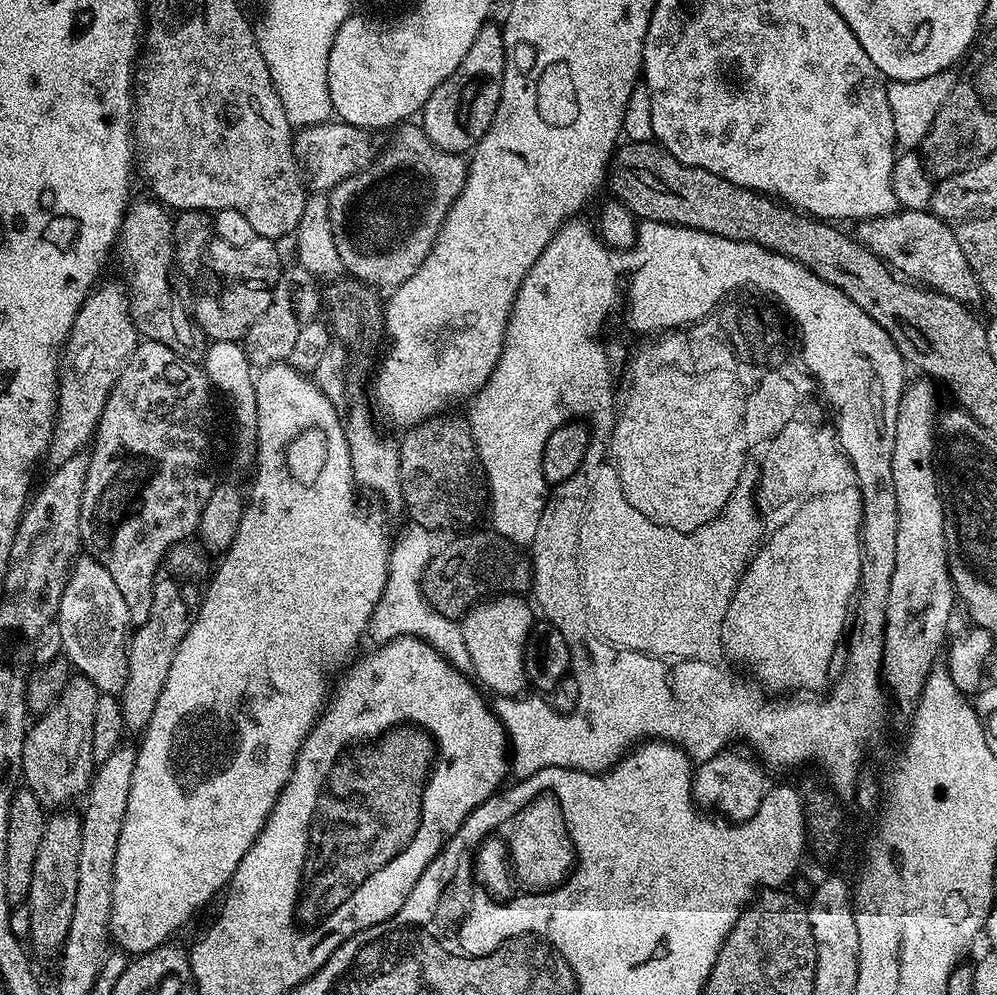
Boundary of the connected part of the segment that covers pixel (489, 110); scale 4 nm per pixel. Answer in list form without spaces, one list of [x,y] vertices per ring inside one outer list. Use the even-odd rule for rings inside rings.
[[[489,22],[478,30],[466,58],[458,62],[458,70],[430,94],[422,109],[422,127],[434,146],[447,152],[468,154],[490,130],[504,81],[504,30],[499,23]]]

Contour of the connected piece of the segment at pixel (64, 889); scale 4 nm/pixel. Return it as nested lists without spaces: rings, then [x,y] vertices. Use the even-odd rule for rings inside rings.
[[[56,810],[47,817],[46,823],[44,825],[44,833],[42,834],[42,842],[38,842],[38,854],[34,857],[34,874],[30,874],[30,890],[28,891],[28,899],[26,901],[28,909],[30,910],[30,930],[27,934],[27,939],[32,940],[30,943],[30,952],[33,957],[48,960],[57,955],[63,949],[64,943],[66,942],[66,934],[70,930],[70,918],[74,918],[74,894],[78,894],[78,854],[82,850],[82,830],[80,829],[81,817],[76,816],[72,810]]]

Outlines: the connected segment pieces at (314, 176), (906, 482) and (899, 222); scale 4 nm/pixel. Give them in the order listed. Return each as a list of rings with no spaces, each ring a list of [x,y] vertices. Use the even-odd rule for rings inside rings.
[[[343,122],[315,124],[299,129],[294,136],[296,158],[307,183],[316,192],[327,193],[338,182],[356,176],[372,165],[378,155],[376,140],[367,128]]]
[[[928,378],[916,379],[920,380],[913,384],[911,381],[902,394],[894,434],[892,477],[898,498],[898,542],[894,546],[894,574],[890,574],[888,605],[884,611],[882,665],[883,683],[887,691],[888,688],[892,691],[904,714],[915,708],[926,678],[945,651],[952,607],[958,604],[952,575],[948,573],[944,497],[940,495],[937,465],[932,465],[932,451],[938,448],[937,385]]]
[[[897,210],[888,216],[859,221],[855,228],[854,239],[905,281],[940,292],[965,306],[971,305],[971,300],[981,299],[980,284],[970,262],[966,262],[966,254],[962,254],[962,246],[958,246],[953,225],[939,220],[931,210]]]

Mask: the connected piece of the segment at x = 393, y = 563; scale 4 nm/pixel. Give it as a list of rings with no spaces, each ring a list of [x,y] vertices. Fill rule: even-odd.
[[[413,523],[407,527],[388,553],[386,590],[382,590],[382,598],[378,598],[378,606],[368,623],[368,636],[376,636],[377,645],[388,644],[400,636],[416,636],[432,645],[453,668],[463,669],[468,664],[468,655],[459,623],[435,612],[420,588],[426,566],[434,555],[434,547],[428,541],[429,529]]]

